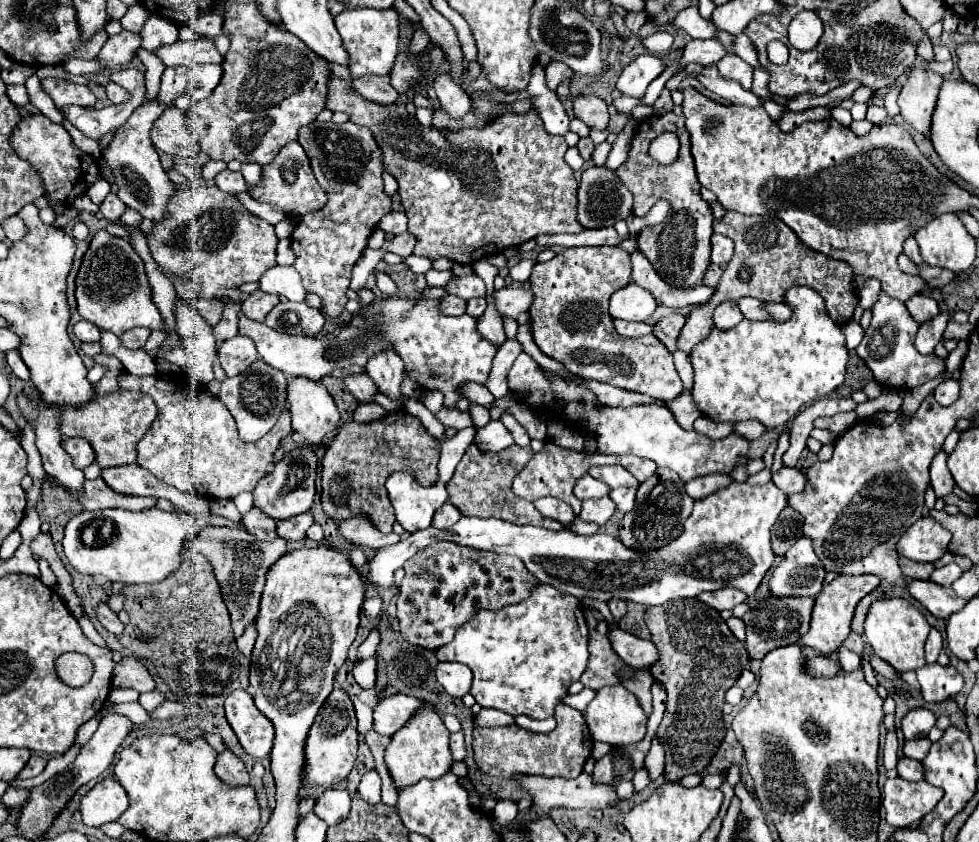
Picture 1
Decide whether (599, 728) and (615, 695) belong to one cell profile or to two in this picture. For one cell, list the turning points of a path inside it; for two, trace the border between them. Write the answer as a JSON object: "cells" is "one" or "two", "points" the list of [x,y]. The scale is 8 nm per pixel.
{"cells":"one","points":[[613,721]]}

